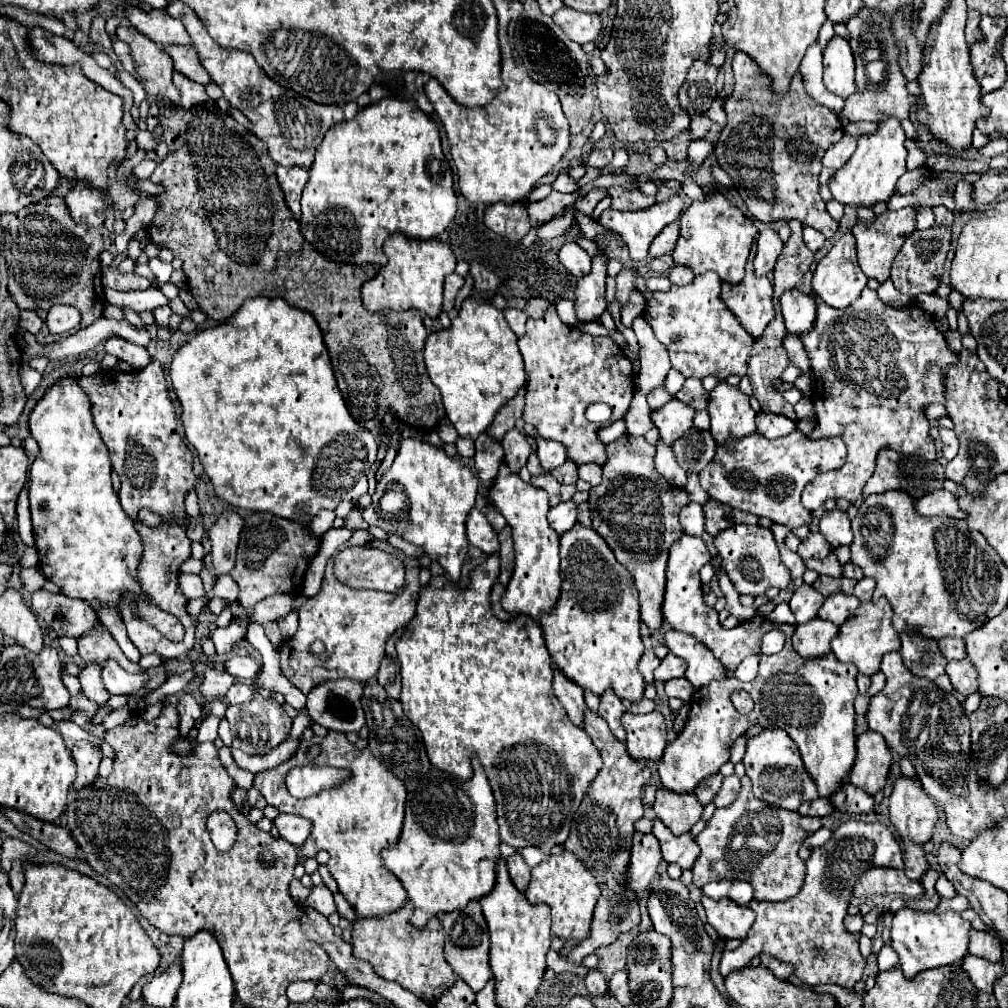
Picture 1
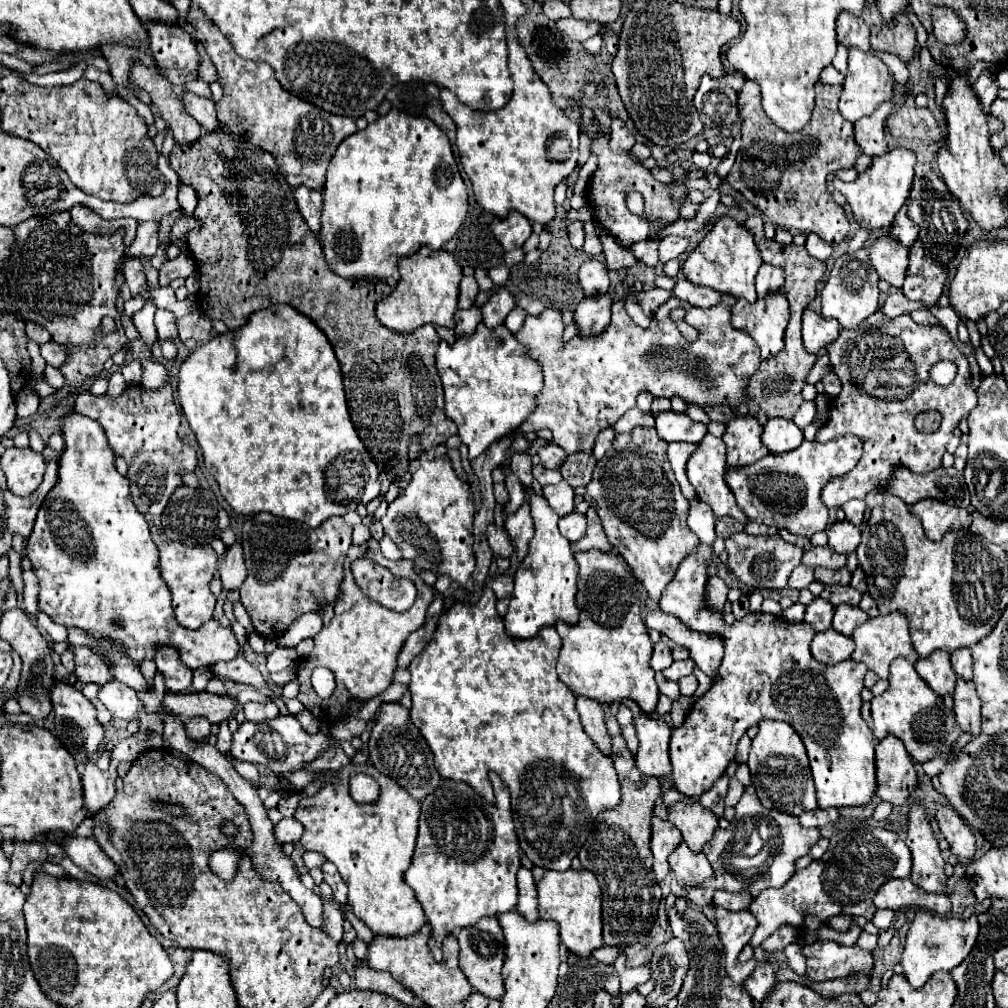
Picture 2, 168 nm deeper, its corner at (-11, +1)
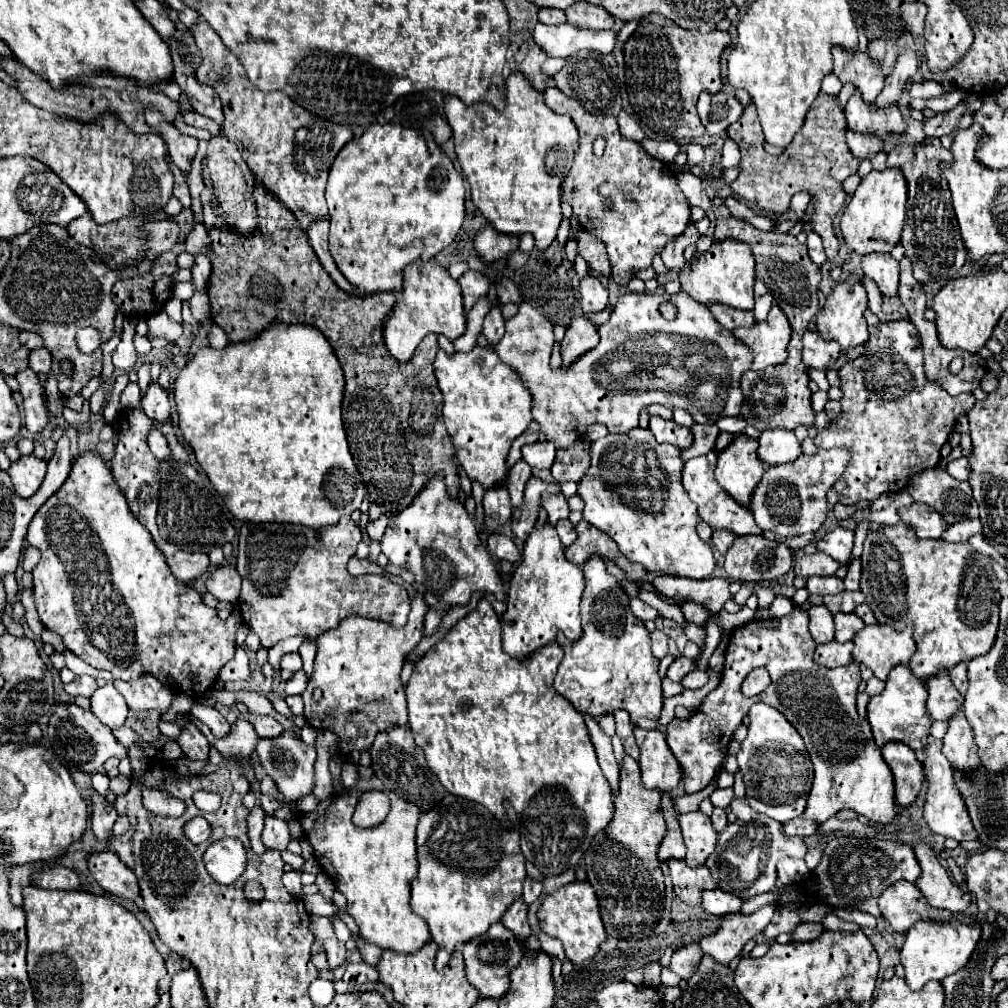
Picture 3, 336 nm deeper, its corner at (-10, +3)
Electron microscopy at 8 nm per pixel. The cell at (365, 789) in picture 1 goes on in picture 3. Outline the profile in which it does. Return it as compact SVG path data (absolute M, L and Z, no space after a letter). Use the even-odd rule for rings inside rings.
M359 776L355 788L345 794L331 794L329 800L319 802L313 812L301 812L299 824L315 850L319 866L335 882L337 890L345 894L347 912L355 918L361 936L381 948L411 954L431 938L427 922L409 906L411 880L417 874L415 826L421 810L395 794L387 794L391 800L389 816L373 828L357 828L351 822L355 804L359 796L371 788L381 790L379 778Z

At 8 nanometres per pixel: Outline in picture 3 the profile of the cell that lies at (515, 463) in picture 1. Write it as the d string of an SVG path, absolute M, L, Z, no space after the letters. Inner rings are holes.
M519 460L511 470L509 470L509 482L507 482L507 490L509 490L509 496L511 496L511 504L513 508L521 504L523 500L523 490L525 490L525 484L527 480L531 478L531 466L523 460Z

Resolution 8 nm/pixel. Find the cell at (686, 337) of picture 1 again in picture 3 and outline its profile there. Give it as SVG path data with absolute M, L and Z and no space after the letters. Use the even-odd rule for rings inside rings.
M683 290L673 296L667 292L627 292L619 296L611 318L601 326L599 346L567 368L553 370L549 364L551 326L549 318L533 306L521 304L517 316L505 322L505 336L495 344L495 352L525 380L533 394L533 418L557 448L571 446L595 422L605 424L609 432L627 432L637 426L639 412L653 402L667 408L685 408L699 424L715 424L723 416L739 416L741 412L743 392L739 382L743 372L751 370L753 352L743 342L735 342L733 332L725 330L707 306L695 302ZM667 298L679 310L675 322L667 322L659 314L659 304ZM599 358L601 366L597 366ZM629 384L635 384L635 390L629 390Z

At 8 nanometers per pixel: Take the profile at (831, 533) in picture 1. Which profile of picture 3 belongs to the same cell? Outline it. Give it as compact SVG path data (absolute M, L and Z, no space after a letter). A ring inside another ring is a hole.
M835 528L831 532L827 532L819 542L817 548L825 554L829 554L831 558L835 558L837 562L847 564L851 558L851 548L853 548L853 530L847 528Z

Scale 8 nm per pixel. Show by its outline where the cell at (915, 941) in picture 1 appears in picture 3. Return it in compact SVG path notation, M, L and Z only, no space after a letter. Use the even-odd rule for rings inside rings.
M917 922L905 934L901 948L901 964L905 968L905 980L911 990L921 990L929 980L943 980L945 976L961 970L967 964L967 958L973 954L975 944L981 936L979 924L963 922Z

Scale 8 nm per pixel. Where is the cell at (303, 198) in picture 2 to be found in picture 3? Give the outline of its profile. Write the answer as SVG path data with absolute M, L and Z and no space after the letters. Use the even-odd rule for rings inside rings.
M315 218L307 230L307 236L309 236L309 242L319 258L319 262L323 264L323 268L329 272L329 276L335 280L335 284L339 288L343 288L345 292L351 292L355 294L355 288L343 278L343 274L339 274L339 268L335 266L331 254L329 254L329 248L327 248L327 232L329 232L329 220L327 218Z

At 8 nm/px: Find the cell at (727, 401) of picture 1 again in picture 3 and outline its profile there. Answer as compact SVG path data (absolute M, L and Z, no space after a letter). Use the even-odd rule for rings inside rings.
M739 434L719 452L715 478L743 506L749 506L751 490L769 466L757 456L757 440Z

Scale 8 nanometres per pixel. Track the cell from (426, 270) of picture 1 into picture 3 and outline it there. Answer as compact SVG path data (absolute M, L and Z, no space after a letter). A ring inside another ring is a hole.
M437 260L415 262L405 266L401 298L397 300L397 304L393 306L385 320L383 338L391 356L397 358L399 362L407 362L425 334L429 332L445 334L449 340L455 340L465 332L465 322L467 318L463 310L459 282L453 280L447 268Z

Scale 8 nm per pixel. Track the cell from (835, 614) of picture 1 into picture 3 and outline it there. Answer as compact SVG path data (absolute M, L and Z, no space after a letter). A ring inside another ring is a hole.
M851 612L851 614L835 614L835 640L837 642L851 640L863 626L865 626L863 620L855 612Z

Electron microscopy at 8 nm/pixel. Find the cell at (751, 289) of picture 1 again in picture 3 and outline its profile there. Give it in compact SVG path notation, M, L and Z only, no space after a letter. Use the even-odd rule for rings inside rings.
M775 304L765 322L755 322L749 328L735 328L735 338L747 344L753 354L753 370L763 370L771 364L779 364L787 358L787 344L791 336L791 326L783 310Z

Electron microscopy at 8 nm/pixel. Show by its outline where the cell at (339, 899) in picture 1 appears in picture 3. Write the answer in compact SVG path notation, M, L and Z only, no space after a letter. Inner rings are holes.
M361 936L355 938L355 944L357 944L357 950L361 952L363 962L367 962L367 964L371 964L371 966L375 966L375 964L379 962L383 950L381 950L377 944L371 944L371 942L367 942L367 940L361 938Z

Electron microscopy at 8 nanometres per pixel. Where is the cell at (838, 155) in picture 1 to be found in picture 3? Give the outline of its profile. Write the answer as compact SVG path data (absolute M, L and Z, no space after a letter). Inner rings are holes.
M849 130L847 132L847 144L857 158L869 158L871 160L877 152L883 150L883 138L879 134L873 134L873 132L865 134L865 132Z

